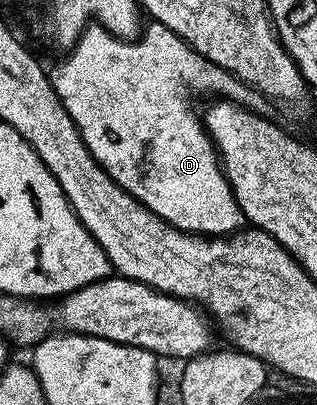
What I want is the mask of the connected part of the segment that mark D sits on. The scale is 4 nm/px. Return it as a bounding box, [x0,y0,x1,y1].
[52,24,264,236]

